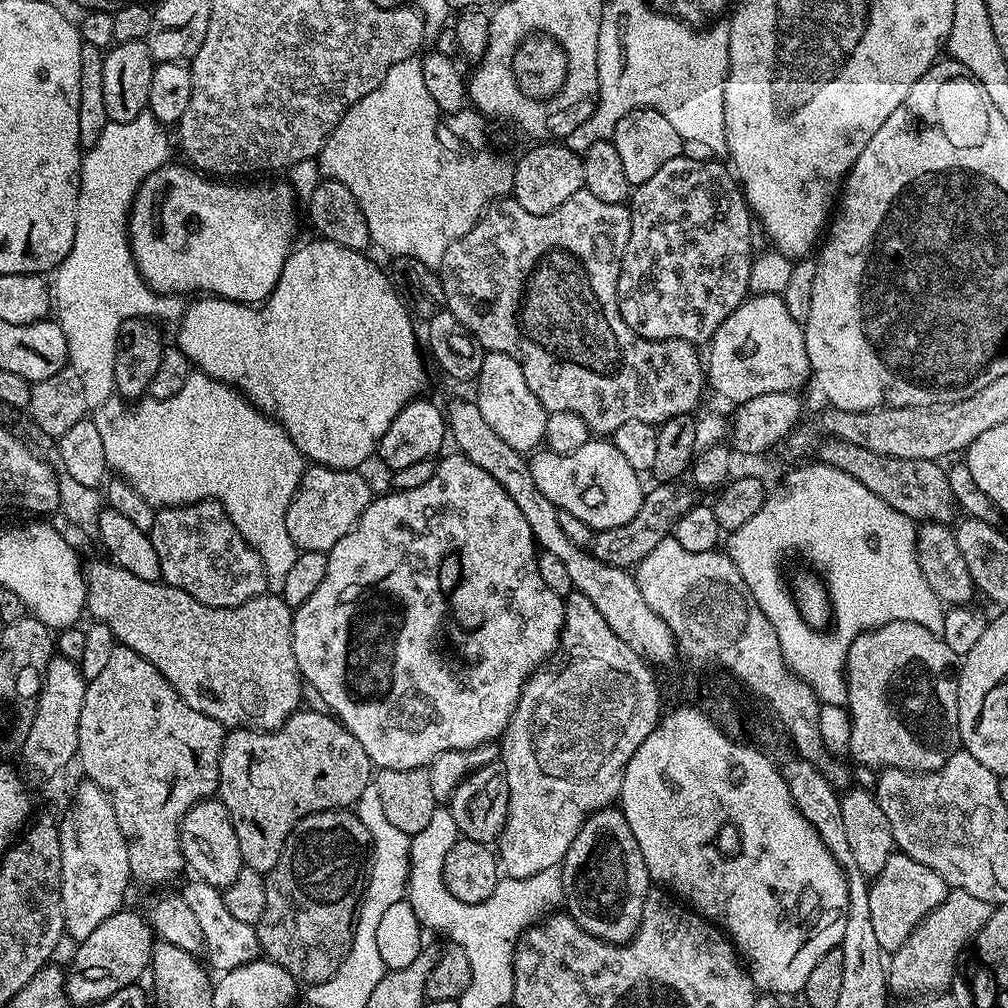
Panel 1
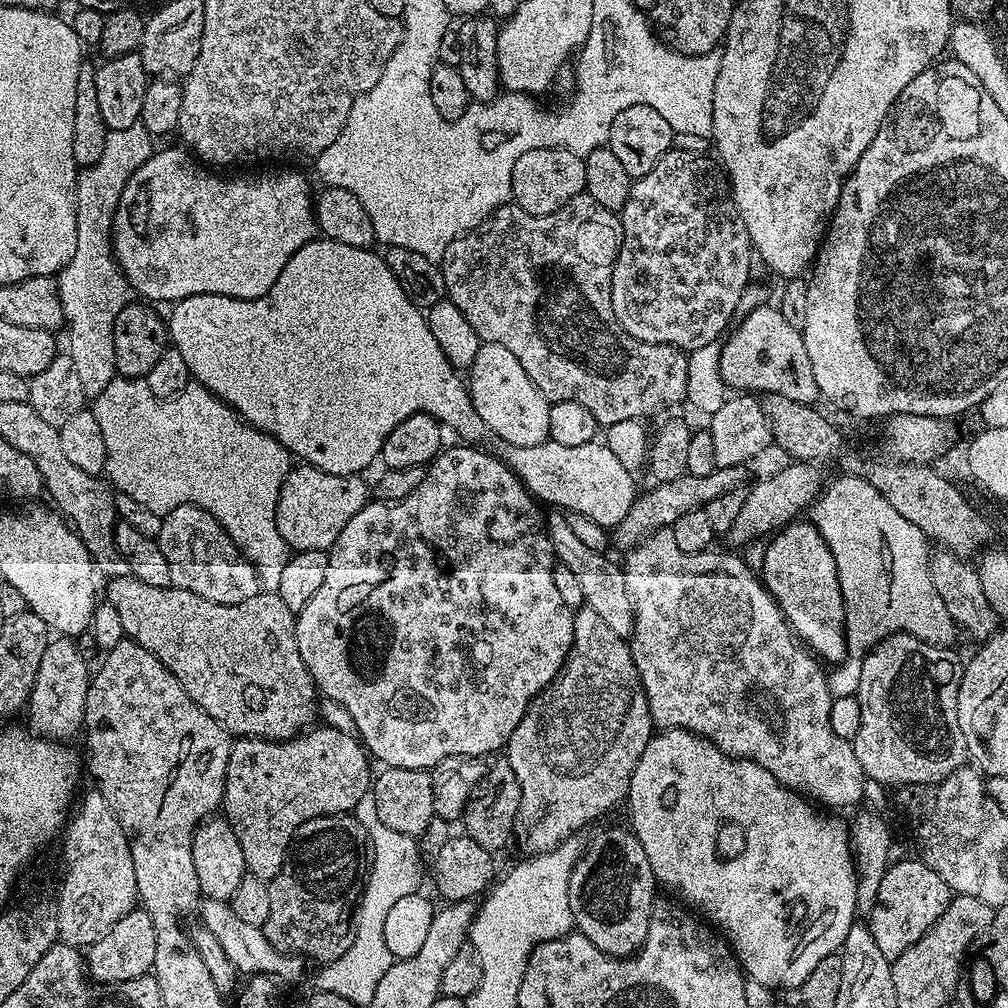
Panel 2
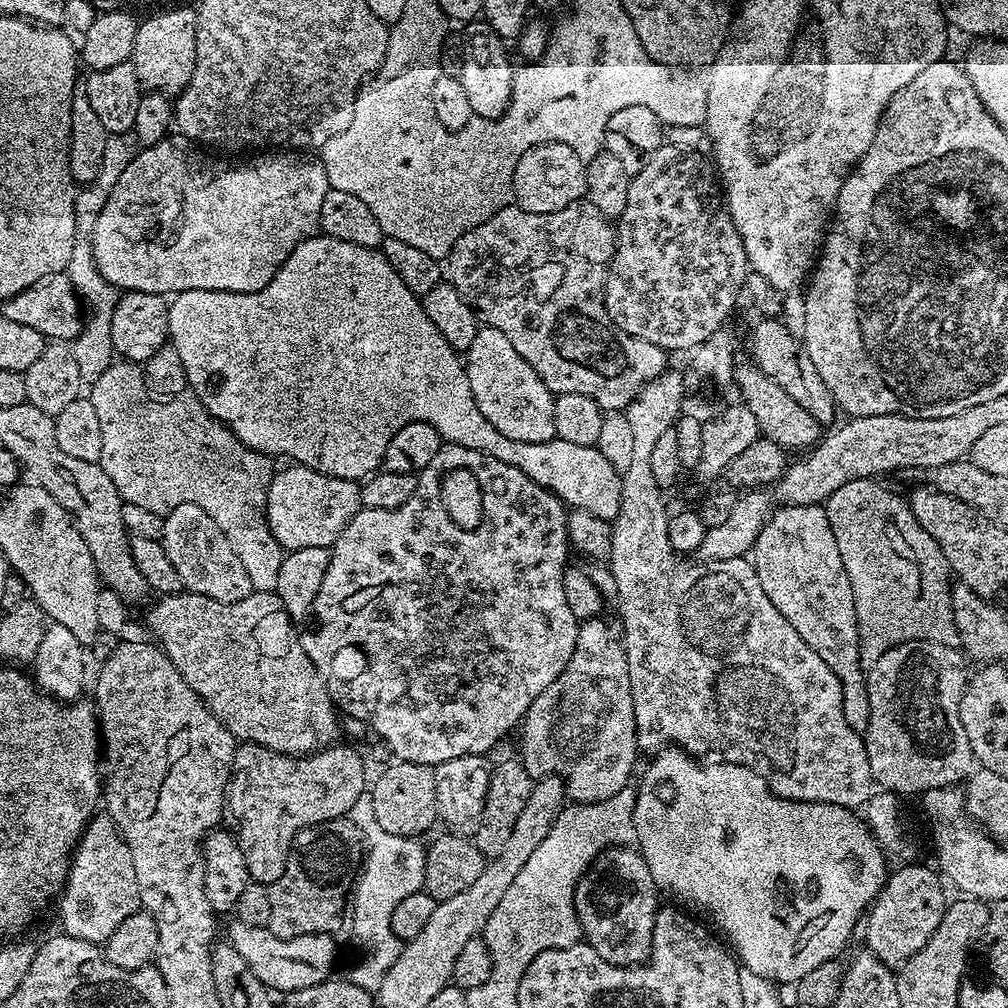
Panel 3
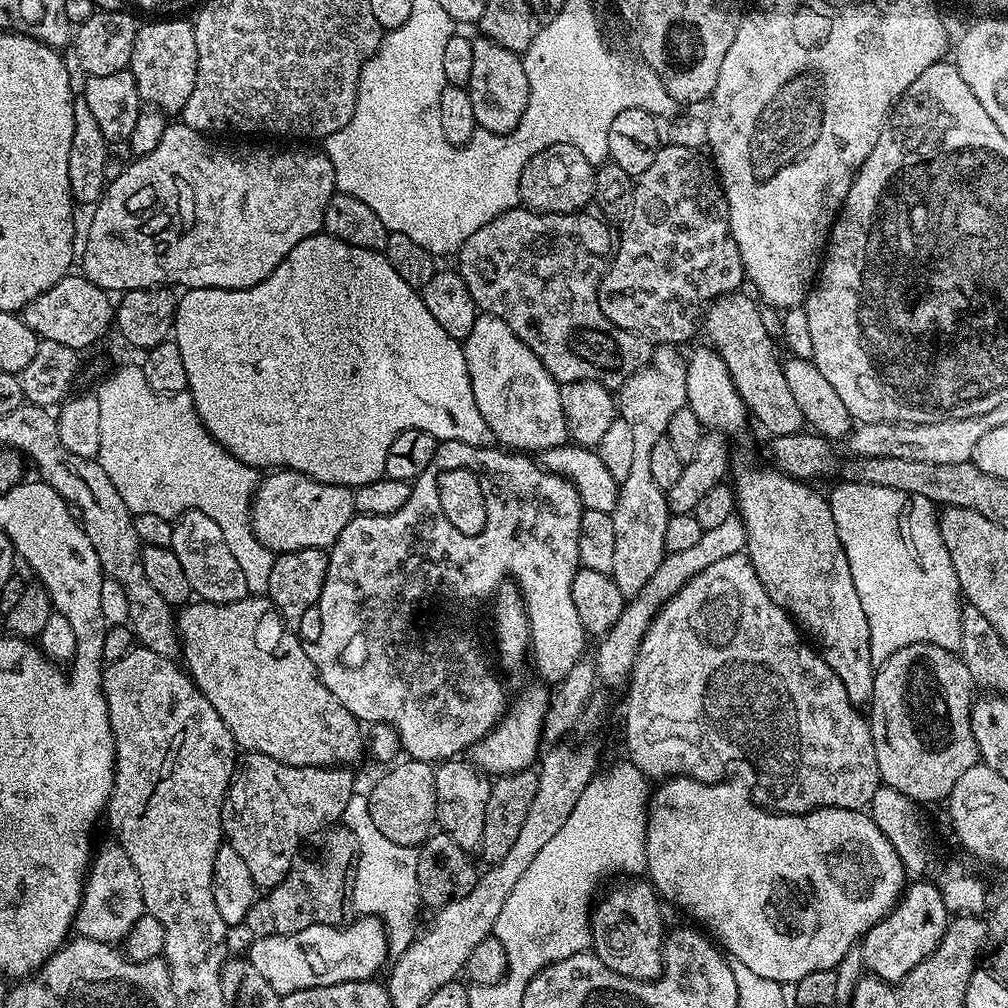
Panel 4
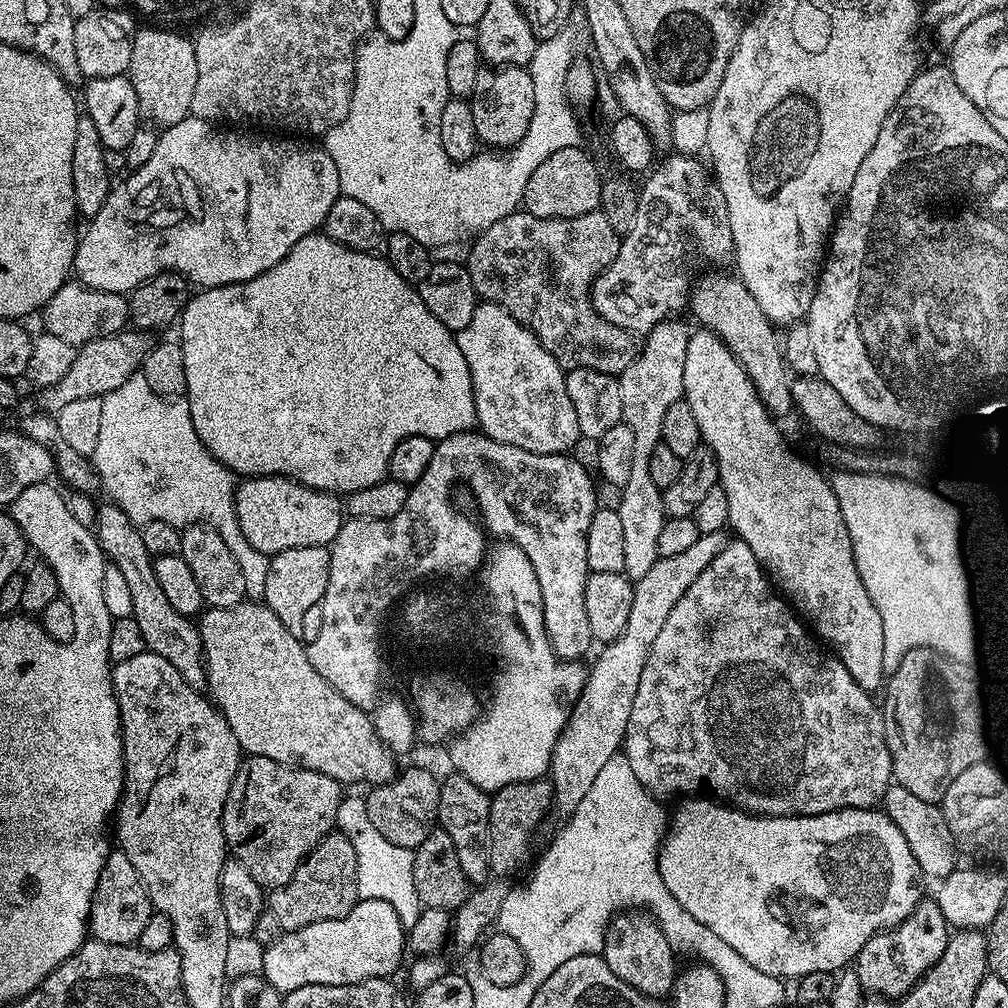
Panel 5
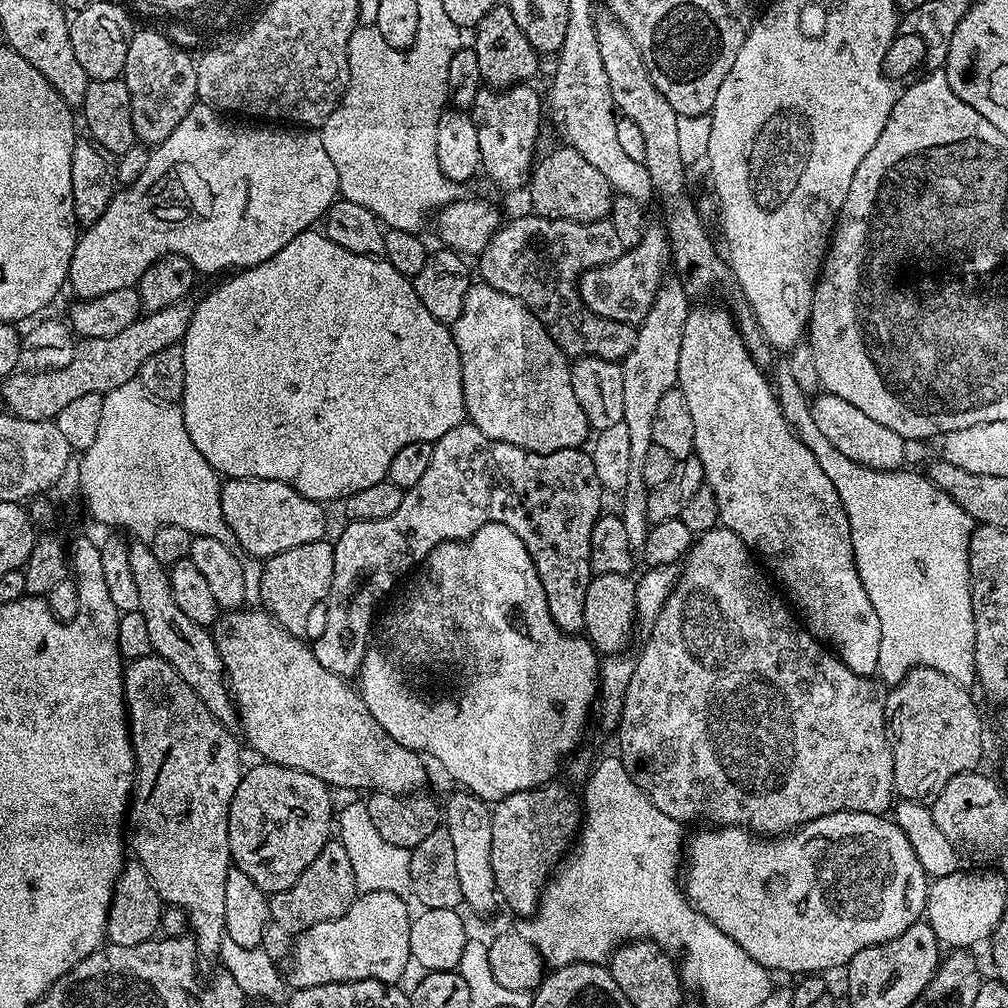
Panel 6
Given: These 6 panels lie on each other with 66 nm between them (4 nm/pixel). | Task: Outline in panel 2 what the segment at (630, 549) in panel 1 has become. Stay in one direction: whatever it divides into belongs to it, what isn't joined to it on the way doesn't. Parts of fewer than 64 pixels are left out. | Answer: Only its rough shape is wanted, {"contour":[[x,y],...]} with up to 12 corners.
{"contour":[[747,467],[652,486],[611,529],[622,550],[749,483]]}

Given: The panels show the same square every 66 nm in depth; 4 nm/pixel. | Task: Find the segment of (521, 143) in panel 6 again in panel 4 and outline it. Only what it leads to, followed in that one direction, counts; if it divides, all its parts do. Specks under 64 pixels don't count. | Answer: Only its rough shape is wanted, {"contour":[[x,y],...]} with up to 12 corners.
{"contour":[[472,40],[466,87],[479,127],[504,136],[522,122],[521,53]]}

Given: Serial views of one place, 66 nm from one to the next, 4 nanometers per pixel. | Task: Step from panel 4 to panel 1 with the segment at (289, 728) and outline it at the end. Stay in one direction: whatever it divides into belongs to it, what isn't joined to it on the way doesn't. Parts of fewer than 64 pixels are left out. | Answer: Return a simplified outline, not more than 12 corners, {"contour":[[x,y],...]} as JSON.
{"contour":[[101,558],[87,615],[225,729],[301,707],[293,609]]}

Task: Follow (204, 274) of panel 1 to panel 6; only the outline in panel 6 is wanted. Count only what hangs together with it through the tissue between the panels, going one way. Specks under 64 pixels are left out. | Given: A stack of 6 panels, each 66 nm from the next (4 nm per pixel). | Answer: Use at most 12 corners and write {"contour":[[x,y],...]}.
{"contour":[[197,102],[79,233],[67,287],[274,258],[323,221],[319,131]]}

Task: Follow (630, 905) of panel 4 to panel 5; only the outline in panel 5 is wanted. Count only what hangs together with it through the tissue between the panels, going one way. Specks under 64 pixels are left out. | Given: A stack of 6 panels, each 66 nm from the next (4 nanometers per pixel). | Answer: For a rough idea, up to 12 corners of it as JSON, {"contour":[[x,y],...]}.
{"contour":[[643,910],[616,913],[606,966],[644,996],[676,985],[677,953]]}

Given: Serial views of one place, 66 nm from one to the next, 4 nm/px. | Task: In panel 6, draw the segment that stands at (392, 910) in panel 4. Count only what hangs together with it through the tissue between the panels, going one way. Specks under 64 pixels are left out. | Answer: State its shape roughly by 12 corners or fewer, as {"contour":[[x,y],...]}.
{"contour":[[367,803],[334,828],[361,893],[411,889],[411,851],[386,842]]}

